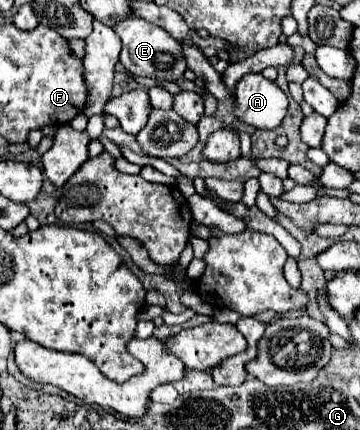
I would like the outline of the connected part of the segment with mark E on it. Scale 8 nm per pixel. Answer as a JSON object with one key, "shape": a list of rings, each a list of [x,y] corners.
{"shape":[[[129,16],[127,20],[119,20],[113,26],[113,30],[123,42],[119,62],[133,76],[149,76],[149,78],[165,80],[165,82],[171,82],[171,80],[177,80],[183,76],[185,60],[181,56],[181,44],[177,44],[177,40],[171,34],[167,34],[163,28],[153,26],[151,22],[145,22],[141,18]]]}

